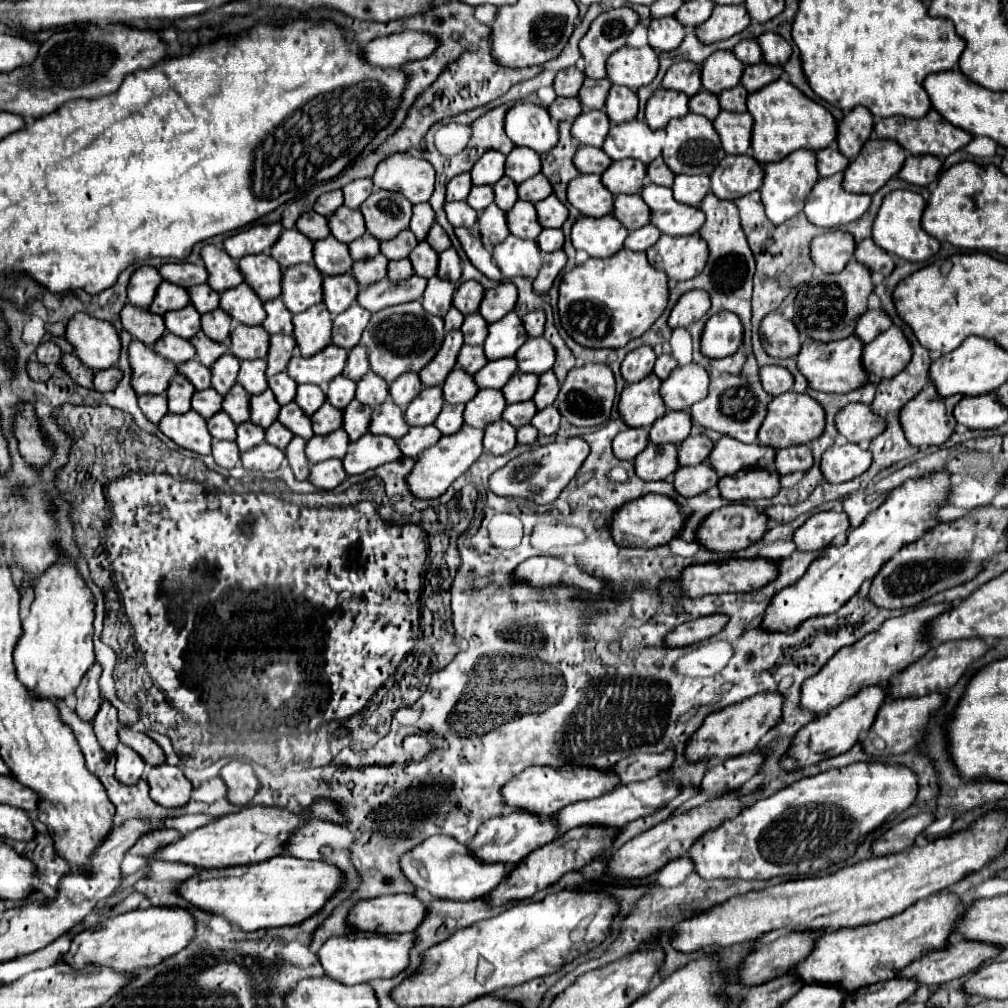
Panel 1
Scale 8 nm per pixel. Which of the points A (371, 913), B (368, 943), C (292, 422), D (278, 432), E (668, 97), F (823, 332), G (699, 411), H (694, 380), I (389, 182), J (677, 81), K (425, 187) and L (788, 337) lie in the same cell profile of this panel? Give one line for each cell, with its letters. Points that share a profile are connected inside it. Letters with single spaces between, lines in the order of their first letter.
A
B
C
D
E
F
G
H
I K
J
L

